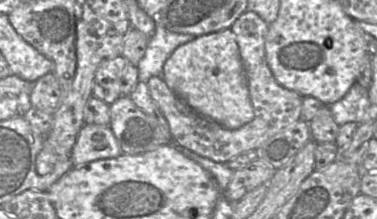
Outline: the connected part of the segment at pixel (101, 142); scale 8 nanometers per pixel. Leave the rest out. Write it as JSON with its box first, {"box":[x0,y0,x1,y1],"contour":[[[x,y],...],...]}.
{"box":[71,124,121,167],"contour":[[[85,124],[71,151],[73,167],[120,156],[121,149],[109,125]]]}

